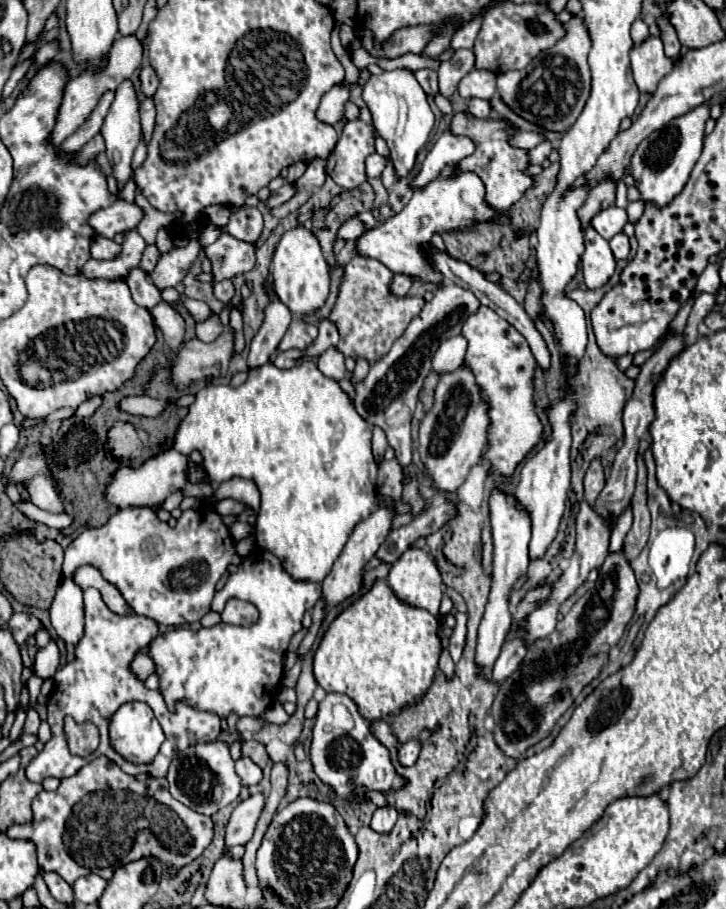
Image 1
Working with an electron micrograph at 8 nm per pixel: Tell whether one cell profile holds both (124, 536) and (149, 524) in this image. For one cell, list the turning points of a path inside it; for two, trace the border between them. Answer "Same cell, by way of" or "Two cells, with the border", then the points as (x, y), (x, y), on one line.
Same cell, by way of (137, 535)

